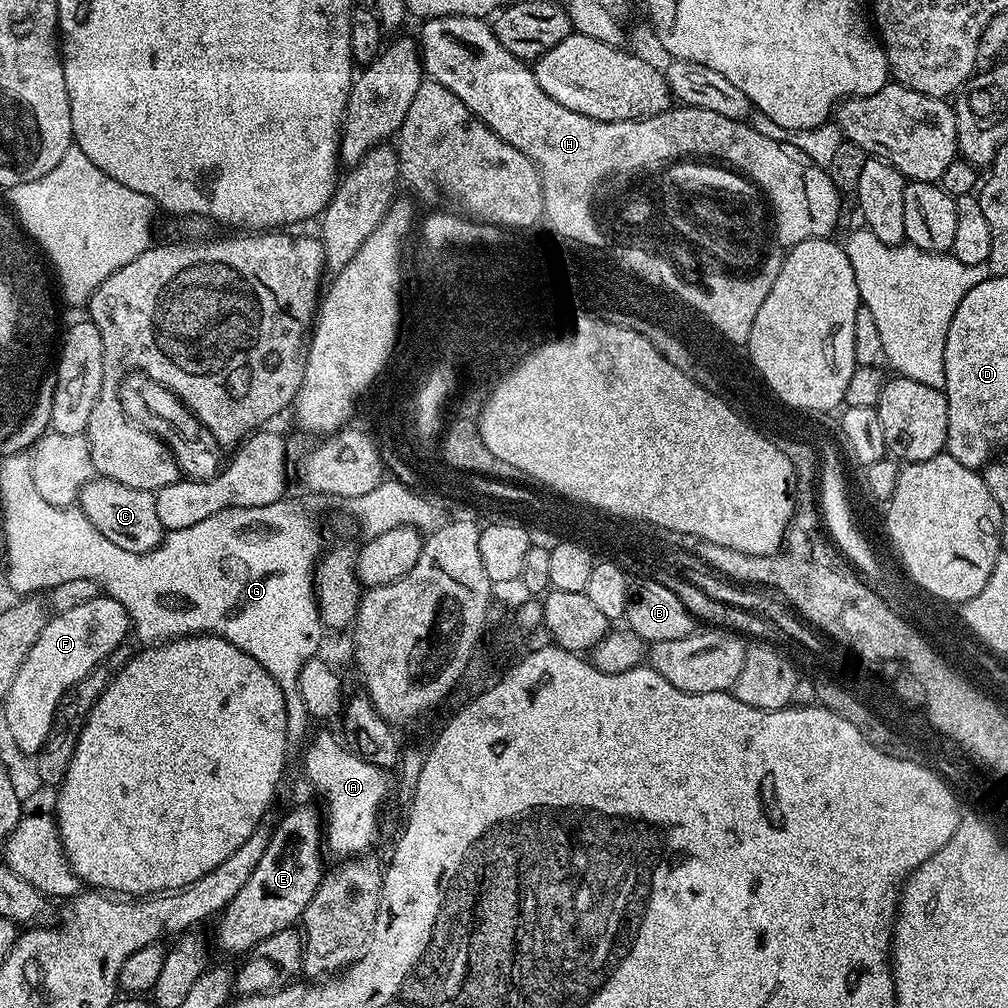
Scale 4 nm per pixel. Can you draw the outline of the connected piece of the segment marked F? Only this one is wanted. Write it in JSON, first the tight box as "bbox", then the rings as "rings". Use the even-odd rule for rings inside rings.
{"bbox":[3,594,130,755],"rings":[[[101,594],[94,597],[83,606],[77,606],[75,610],[57,612],[49,619],[42,634],[38,636],[26,654],[18,674],[7,685],[6,695],[3,697],[8,704],[8,725],[12,730],[12,737],[20,744],[20,748],[28,748],[28,752],[36,755],[32,748],[40,751],[36,744],[43,748],[49,734],[52,733],[52,726],[56,722],[57,711],[69,692],[76,685],[81,684],[91,672],[105,663],[104,659],[130,636],[130,621],[128,611],[112,596]]]}

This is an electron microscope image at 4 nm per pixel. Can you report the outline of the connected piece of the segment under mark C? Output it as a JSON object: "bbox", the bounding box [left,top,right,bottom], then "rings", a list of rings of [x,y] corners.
{"bbox":[78,478,166,553],"rings":[[[93,478],[80,492],[78,508],[99,532],[114,542],[114,546],[122,546],[122,550],[146,553],[164,541],[166,529],[158,516],[156,497],[146,490],[134,490],[134,486],[122,486],[122,482]]]}

